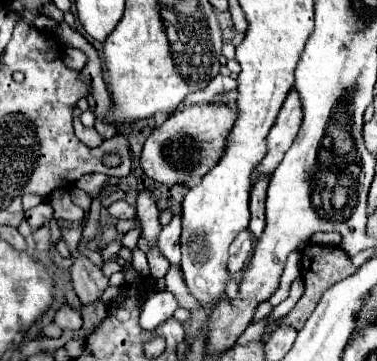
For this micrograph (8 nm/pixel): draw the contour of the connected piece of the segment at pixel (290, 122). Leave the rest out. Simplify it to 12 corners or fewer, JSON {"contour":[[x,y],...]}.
{"contour":[[289,91],[267,135],[253,179],[281,163],[301,127],[301,99]]}

